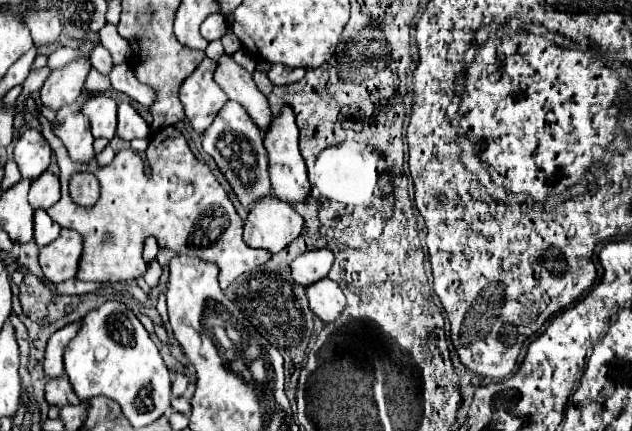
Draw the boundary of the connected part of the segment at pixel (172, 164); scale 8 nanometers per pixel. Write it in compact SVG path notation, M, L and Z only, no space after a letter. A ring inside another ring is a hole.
M27 99L25 105L27 105L27 113L31 113L35 119L39 119L41 133L47 139L47 143L51 145L51 149L53 149L53 153L57 157L57 165L59 165L61 199L53 207L49 207L47 213L61 227L75 229L77 233L83 235L83 259L79 263L77 279L81 279L81 281L99 281L99 283L137 279L139 275L143 275L146 271L142 251L143 243L145 243L147 237L155 237L157 243L159 243L159 249L171 249L175 253L187 253L187 255L197 255L197 257L215 261L219 265L219 269L221 269L221 273L219 273L221 289L227 289L241 273L251 271L251 269L255 269L255 267L259 267L259 265L269 261L271 255L267 255L267 251L255 251L255 249L251 249L251 247L247 247L243 243L243 221L237 215L233 203L229 201L227 193L217 183L217 179L213 177L211 169L207 165L199 163L193 157L185 137L177 135L179 131L175 127L159 129L151 137L151 143L149 143L149 147L145 151L147 153L147 161L151 165L151 174L147 176L144 173L144 160L133 149L121 149L109 165L99 165L95 159L91 159L89 163L73 161L69 157L67 149L63 147L63 143L59 143L59 139L55 137L55 133L51 129L51 121L41 115L37 101L35 99ZM75 171L87 171L87 173L95 175L101 189L103 189L99 203L95 207L87 207L87 211L83 211L81 207L75 207L75 203L71 203L71 197L67 195L67 183L69 183L69 177Z

